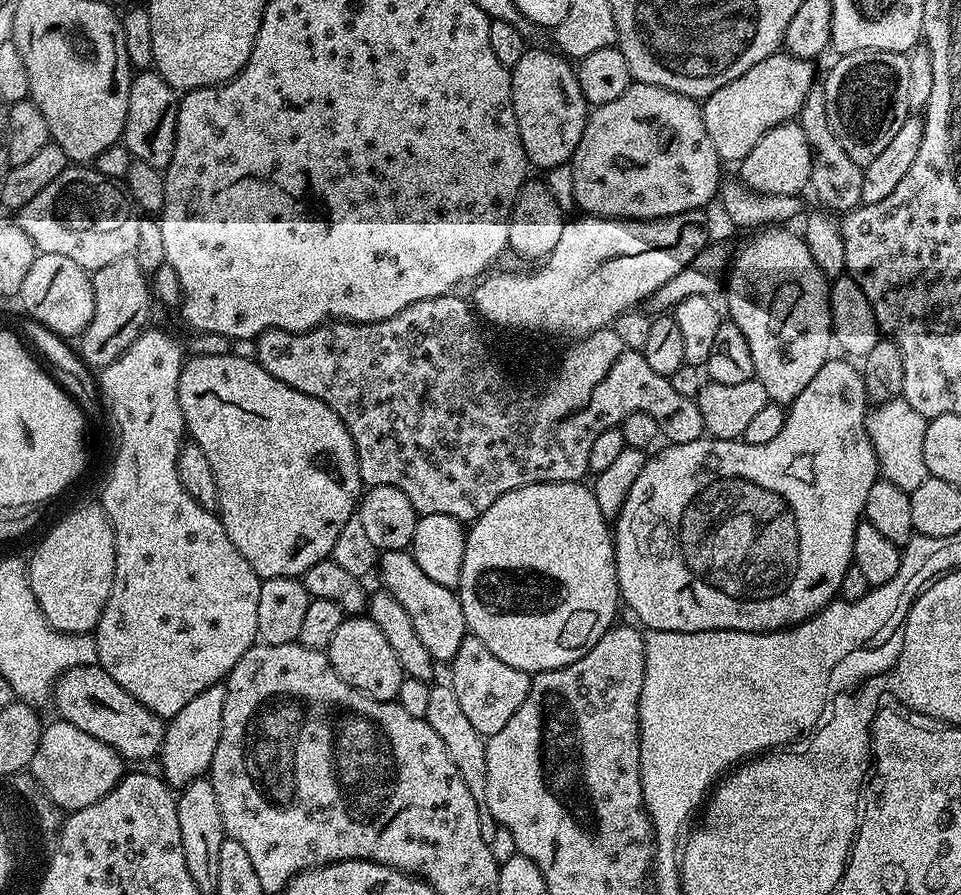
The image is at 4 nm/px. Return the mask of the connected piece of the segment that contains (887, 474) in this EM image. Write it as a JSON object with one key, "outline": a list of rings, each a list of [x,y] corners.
{"outline":[[[899,398],[877,403],[867,413],[866,423],[868,437],[876,451],[880,463],[879,475],[885,480],[898,486],[902,491],[911,493],[929,477],[926,458],[922,454],[922,438],[926,434],[928,420]]]}

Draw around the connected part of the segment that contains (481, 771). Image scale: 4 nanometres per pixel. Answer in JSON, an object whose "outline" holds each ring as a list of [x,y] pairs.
{"outline":[[[451,683],[431,685],[424,719],[438,734],[438,738],[442,738],[442,743],[446,746],[446,754],[450,754],[450,762],[458,766],[458,774],[462,774],[462,782],[466,782],[470,794],[474,794],[474,802],[478,804],[478,826],[482,830],[482,838],[486,841],[492,840],[498,825],[488,807],[483,804],[486,798],[486,740],[478,734],[478,730],[474,730],[474,726],[470,726]]]}

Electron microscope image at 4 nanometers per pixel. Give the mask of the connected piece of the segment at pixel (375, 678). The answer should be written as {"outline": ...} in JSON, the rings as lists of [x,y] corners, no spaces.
{"outline":[[[367,615],[350,616],[343,620],[338,630],[334,630],[334,638],[330,638],[326,651],[329,662],[342,682],[375,700],[395,701],[398,686],[402,686],[405,674],[398,662],[398,654],[394,654],[382,630],[378,630],[378,626],[374,626]]]}

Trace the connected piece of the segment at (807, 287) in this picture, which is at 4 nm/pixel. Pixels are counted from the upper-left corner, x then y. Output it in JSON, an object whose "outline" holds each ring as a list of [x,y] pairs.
{"outline":[[[767,226],[761,227],[759,230],[751,233],[752,237],[745,242],[740,248],[740,253],[735,253],[734,259],[730,264],[730,271],[726,276],[726,292],[728,288],[728,312],[726,308],[726,316],[731,323],[738,326],[738,330],[742,330],[746,343],[750,346],[750,358],[754,358],[754,370],[756,371],[755,380],[762,382],[762,386],[766,386],[766,394],[769,401],[773,404],[781,406],[790,406],[794,402],[794,398],[798,398],[798,394],[802,394],[802,390],[806,390],[806,386],[810,386],[810,382],[814,379],[814,374],[818,374],[818,370],[822,370],[822,366],[830,359],[830,353],[833,351],[834,341],[832,339],[832,319],[830,318],[830,302],[828,301],[828,293],[830,291],[829,281],[824,279],[822,270],[818,270],[817,263],[814,258],[810,258],[810,250],[806,246],[803,235],[791,232],[788,226]]]}

